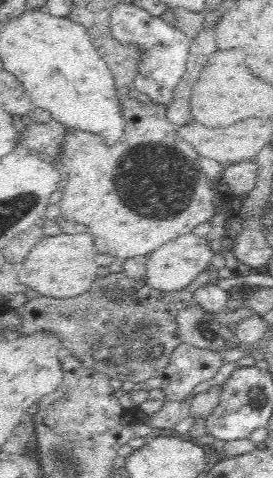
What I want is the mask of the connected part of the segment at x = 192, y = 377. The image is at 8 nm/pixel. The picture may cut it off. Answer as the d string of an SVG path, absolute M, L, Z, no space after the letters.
M180 343L170 355L168 366L162 372L163 381L161 389L165 394L164 400L182 402L186 398L191 398L194 388L201 382L206 382L214 378L220 367L223 365L224 353L201 349L191 344Z

